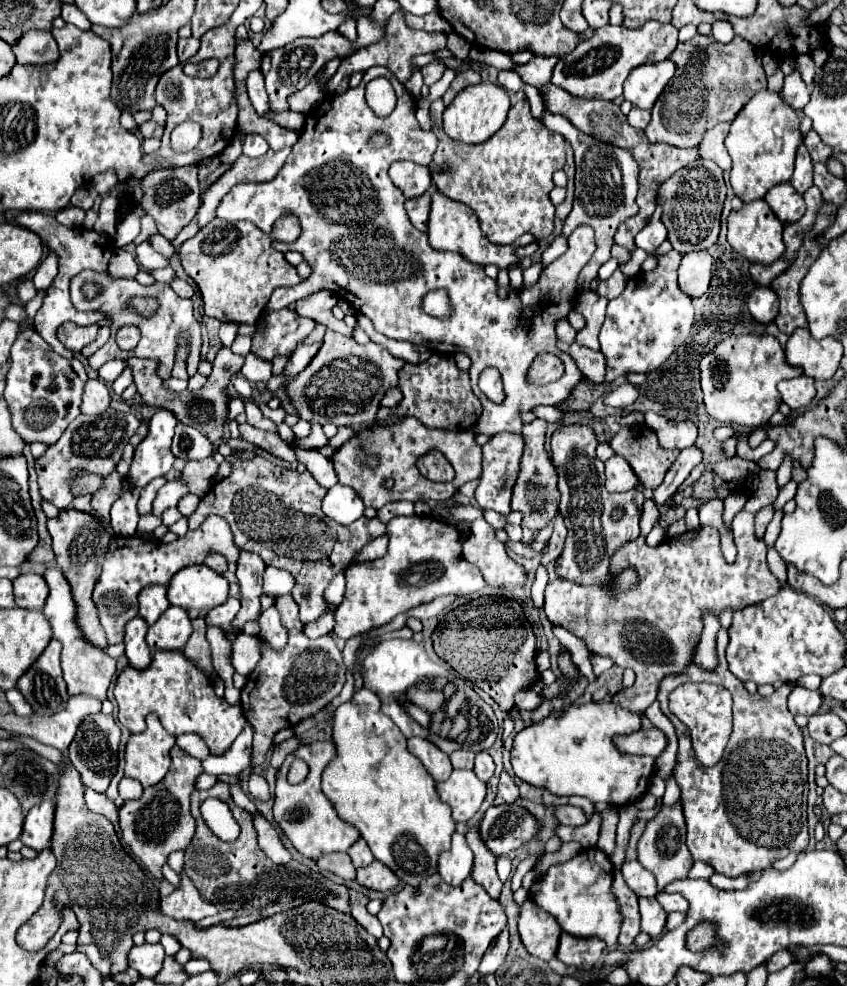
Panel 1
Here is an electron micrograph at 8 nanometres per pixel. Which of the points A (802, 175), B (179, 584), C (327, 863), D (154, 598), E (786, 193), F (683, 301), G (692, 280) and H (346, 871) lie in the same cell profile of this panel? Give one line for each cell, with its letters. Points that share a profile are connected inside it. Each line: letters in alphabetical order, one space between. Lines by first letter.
A
B
C H
D
E
F
G

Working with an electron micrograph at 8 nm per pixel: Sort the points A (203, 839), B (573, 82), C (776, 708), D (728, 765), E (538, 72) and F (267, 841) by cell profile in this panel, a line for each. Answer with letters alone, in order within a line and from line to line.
A
B
C D
E
F

